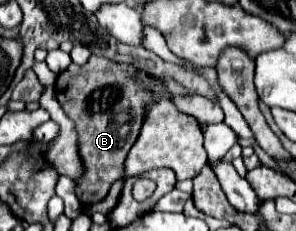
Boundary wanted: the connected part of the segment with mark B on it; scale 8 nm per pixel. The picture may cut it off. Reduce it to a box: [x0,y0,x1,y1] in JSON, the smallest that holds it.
[57,55,151,209]

